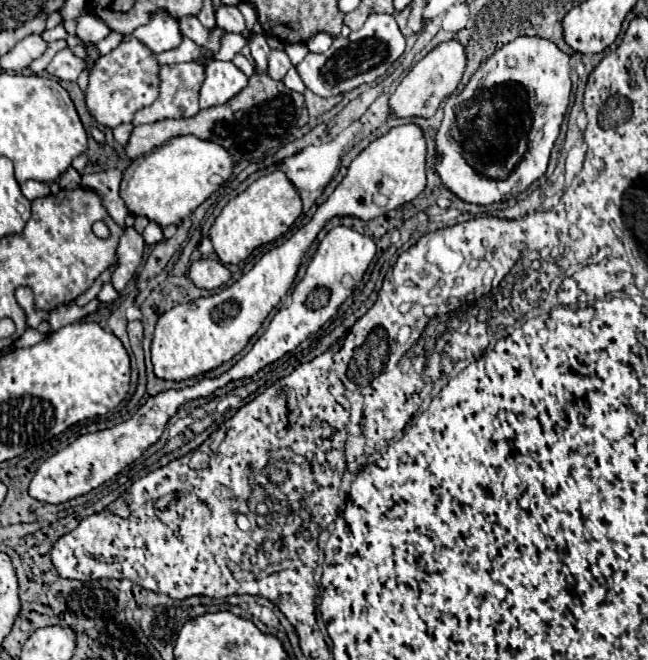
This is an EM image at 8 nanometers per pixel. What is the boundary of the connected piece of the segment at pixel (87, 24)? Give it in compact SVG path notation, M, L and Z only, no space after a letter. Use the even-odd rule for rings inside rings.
M83 13L75 21L75 35L85 43L97 43L105 39L109 33L111 29L99 17L93 17L91 13Z

